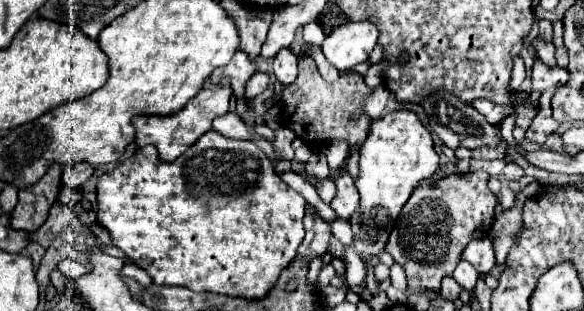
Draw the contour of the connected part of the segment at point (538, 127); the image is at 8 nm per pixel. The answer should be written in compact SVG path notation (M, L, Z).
M545 90L541 94L541 98L539 98L539 112L537 112L533 124L529 126L527 134L525 134L527 138L531 138L531 140L535 140L539 144L543 144L547 140L549 132L559 132L559 126L561 126L559 122L555 122L551 118L551 104L549 104L551 96L553 96L553 90Z

